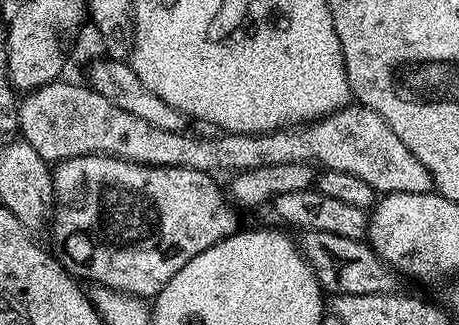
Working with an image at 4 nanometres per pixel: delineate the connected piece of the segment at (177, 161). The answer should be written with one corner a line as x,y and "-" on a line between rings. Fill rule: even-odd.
65,79
53,80
21,97
18,112
18,132
25,140
30,152
40,154
47,162
57,162
100,153
101,156
115,156
121,160
134,160
138,164
152,166
180,166
211,174
226,172
247,172
260,166
280,166
280,162
304,162
321,166
332,172
356,174
356,178
368,182
375,193
424,194
434,187
432,174
392,134
392,126
363,104
351,102
339,112
312,120
308,124
296,124
292,128
278,128
275,132
244,134
214,134
218,136
190,136
186,132
160,130
120,110
120,106
108,102
104,94
82,84
65,84

